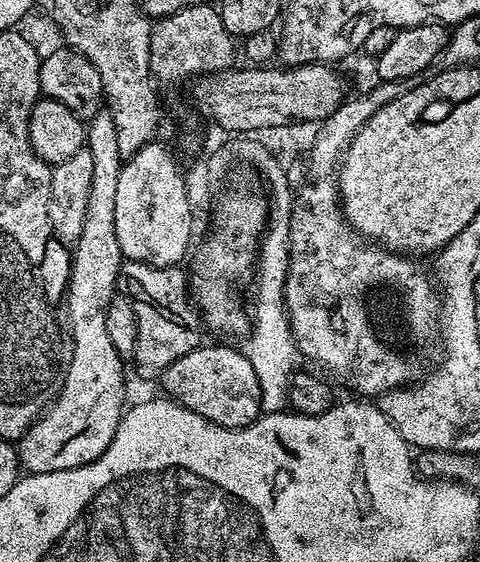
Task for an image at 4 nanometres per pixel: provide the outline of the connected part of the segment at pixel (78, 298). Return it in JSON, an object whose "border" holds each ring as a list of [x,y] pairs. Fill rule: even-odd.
{"border":[[[101,108],[87,123],[86,149],[94,156],[94,180],[90,180],[90,200],[86,200],[82,236],[74,244],[70,258],[72,275],[66,278],[72,359],[56,401],[18,440],[20,464],[28,474],[73,470],[102,457],[126,413],[123,374],[126,362],[106,333],[106,308],[117,293],[122,265],[118,232],[114,232],[114,200],[118,193],[122,159],[118,152],[114,116],[106,108]]]}

